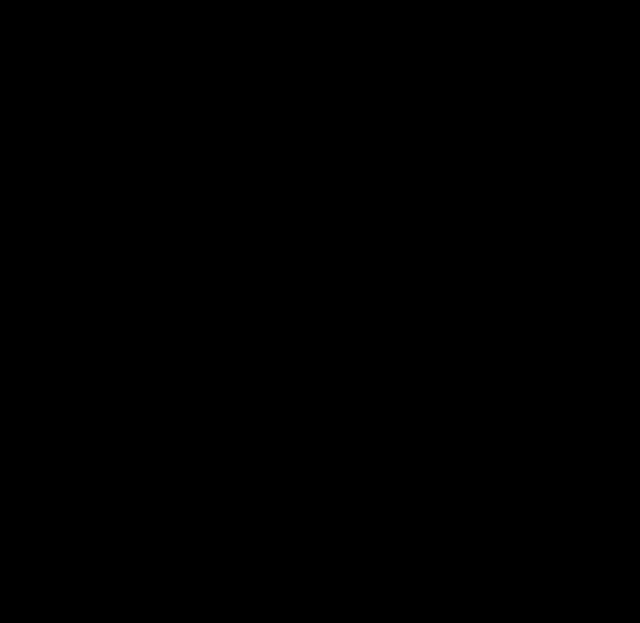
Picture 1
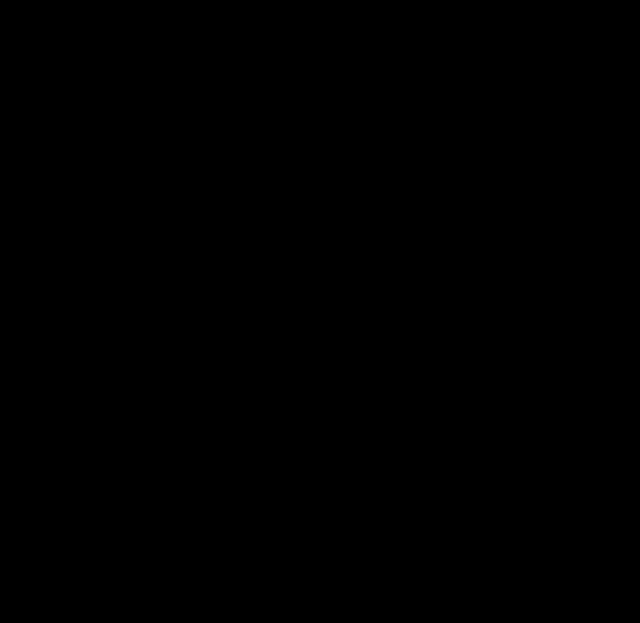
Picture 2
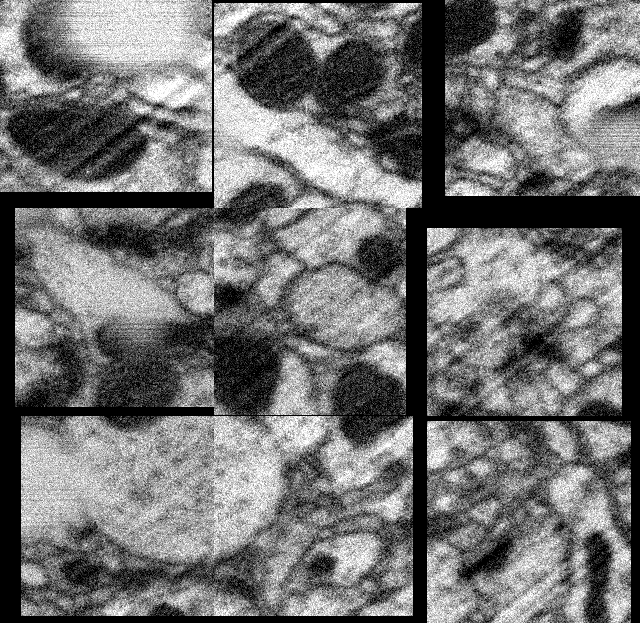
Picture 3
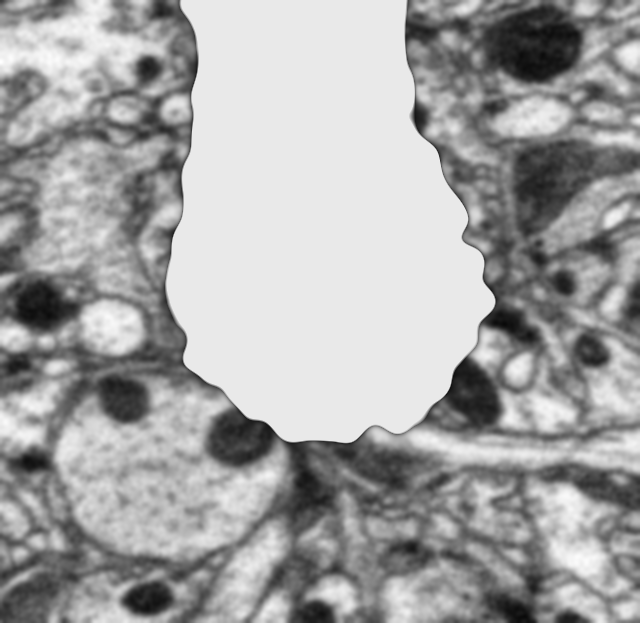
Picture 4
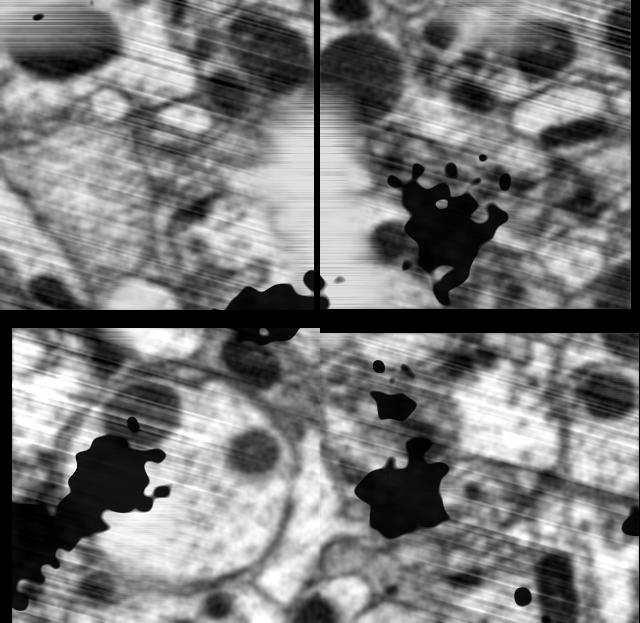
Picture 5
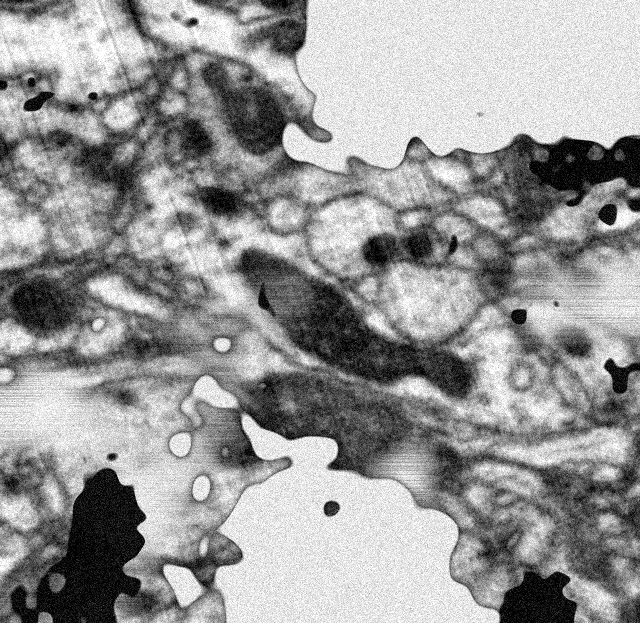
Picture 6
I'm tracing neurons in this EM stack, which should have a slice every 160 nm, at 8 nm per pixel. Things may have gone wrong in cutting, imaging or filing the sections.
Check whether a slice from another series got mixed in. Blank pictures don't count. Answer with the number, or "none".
none

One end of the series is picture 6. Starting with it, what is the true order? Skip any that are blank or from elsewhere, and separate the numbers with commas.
6, 4, 5, 3

